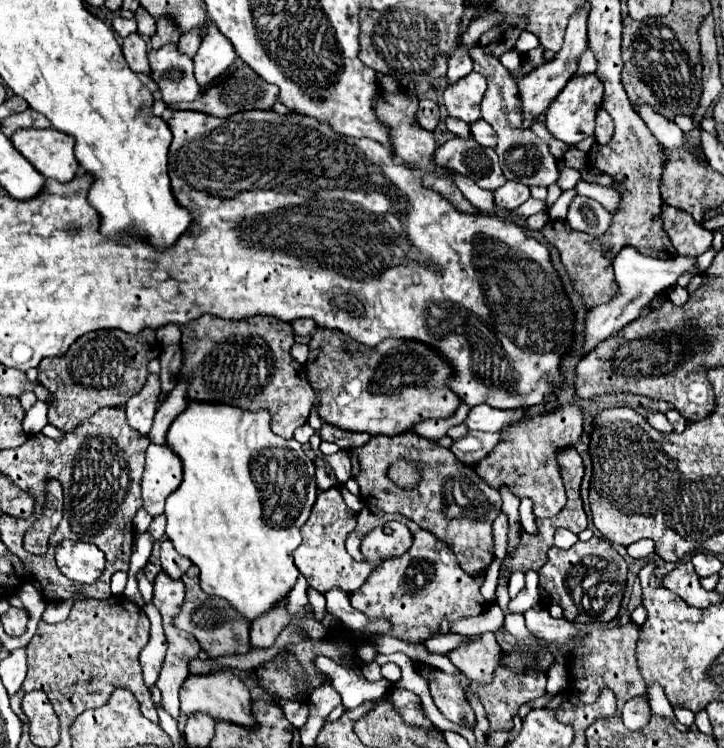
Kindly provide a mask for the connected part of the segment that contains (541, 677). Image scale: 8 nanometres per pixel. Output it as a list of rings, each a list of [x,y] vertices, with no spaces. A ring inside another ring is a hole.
[[[500,666],[492,684],[480,686],[470,682],[470,688],[482,700],[488,718],[490,732],[512,728],[512,716],[516,710],[540,696],[546,694],[546,674],[544,672],[522,672],[514,674],[508,668]]]

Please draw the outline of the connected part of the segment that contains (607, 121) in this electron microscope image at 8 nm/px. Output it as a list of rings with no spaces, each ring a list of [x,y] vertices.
[[[600,109],[598,116],[596,116],[596,142],[598,144],[607,144],[613,135],[613,119],[604,110]]]

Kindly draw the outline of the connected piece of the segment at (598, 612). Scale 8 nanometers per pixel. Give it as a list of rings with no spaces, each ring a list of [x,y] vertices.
[[[590,538],[588,542],[576,542],[570,550],[552,546],[548,562],[540,570],[540,588],[546,590],[552,602],[562,606],[564,618],[572,624],[612,622],[620,610],[626,576],[628,566],[610,542],[604,538]]]

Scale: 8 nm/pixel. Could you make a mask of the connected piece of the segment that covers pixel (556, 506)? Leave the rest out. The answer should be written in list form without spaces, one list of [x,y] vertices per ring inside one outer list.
[[[566,404],[560,406],[556,412],[542,412],[530,414],[524,422],[510,426],[502,432],[502,442],[490,452],[490,456],[482,458],[476,464],[476,472],[492,486],[498,488],[506,484],[518,498],[528,496],[534,502],[534,516],[536,518],[550,518],[556,516],[564,504],[566,494],[556,462],[556,452],[566,446],[574,446],[582,432],[582,410],[580,406]]]

